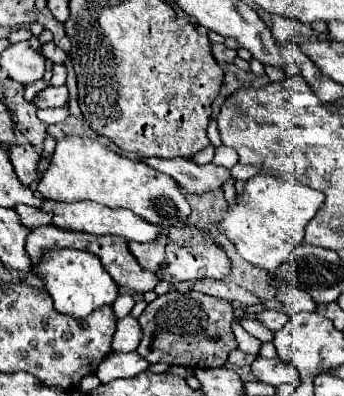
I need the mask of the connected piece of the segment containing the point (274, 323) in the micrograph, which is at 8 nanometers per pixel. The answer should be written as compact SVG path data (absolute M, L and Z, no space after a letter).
M263 310L257 314L261 318L261 322L265 322L267 328L271 330L279 330L285 326L285 322L289 320L289 316L285 312L273 312L273 310Z

